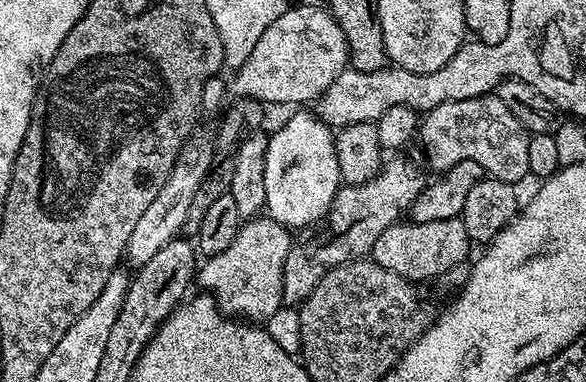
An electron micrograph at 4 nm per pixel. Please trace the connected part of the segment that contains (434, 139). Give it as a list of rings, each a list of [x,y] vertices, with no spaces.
[[[493,93],[482,94],[479,98],[452,100],[436,108],[425,111],[420,122],[422,150],[426,153],[426,162],[441,172],[460,164],[460,160],[472,160],[489,177],[499,178],[511,184],[518,184],[522,177],[530,174],[528,168],[528,144],[530,131],[525,130],[508,112],[504,100]]]

